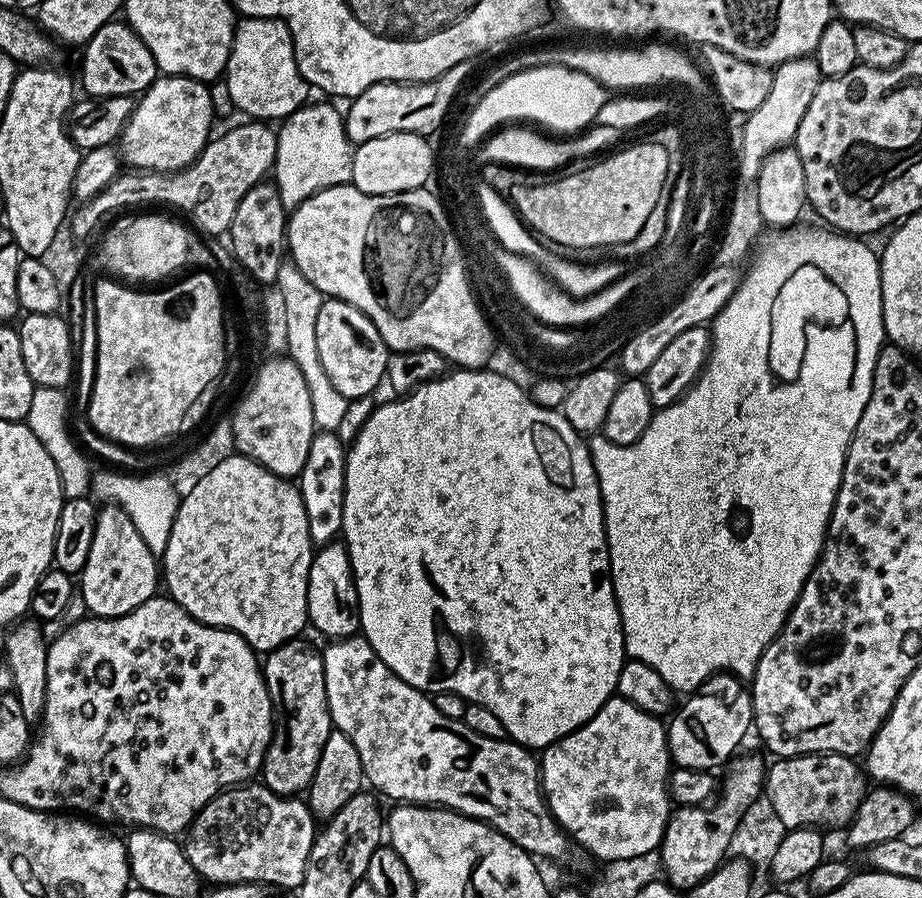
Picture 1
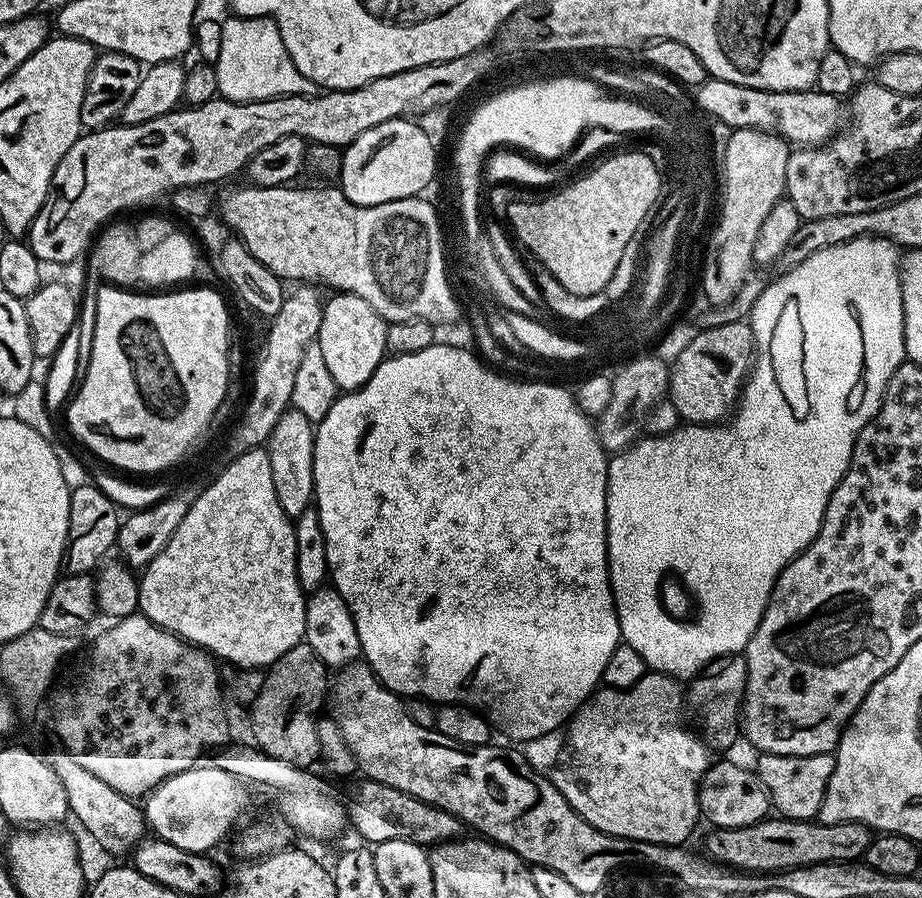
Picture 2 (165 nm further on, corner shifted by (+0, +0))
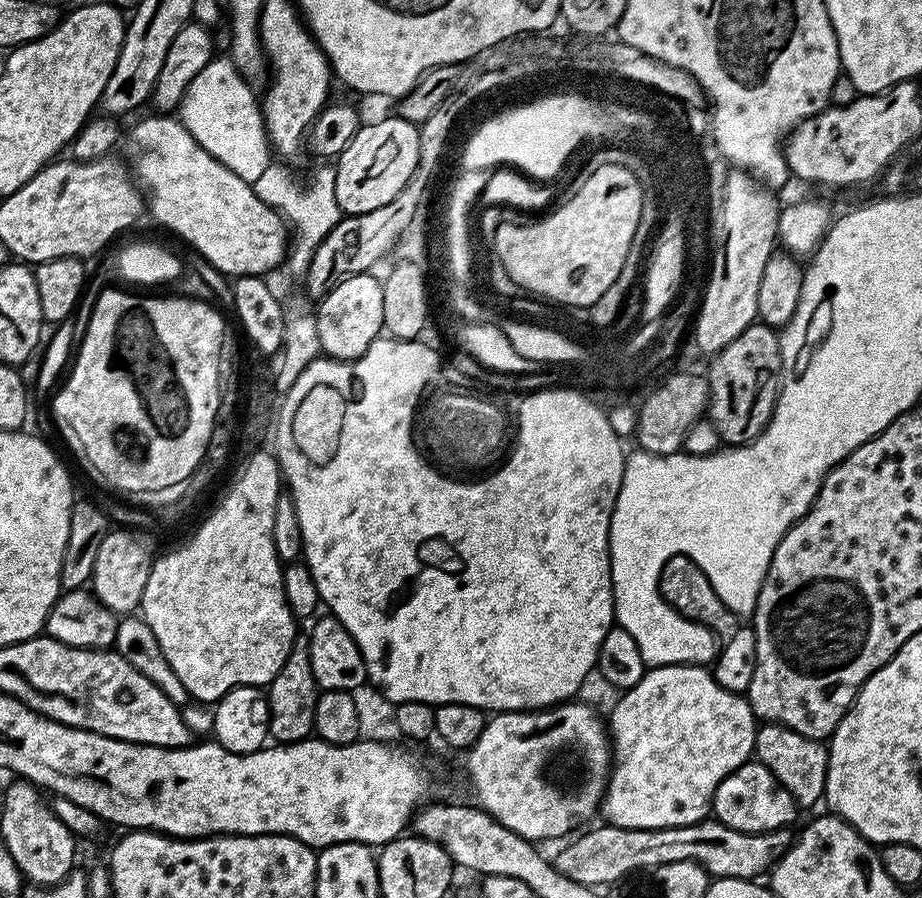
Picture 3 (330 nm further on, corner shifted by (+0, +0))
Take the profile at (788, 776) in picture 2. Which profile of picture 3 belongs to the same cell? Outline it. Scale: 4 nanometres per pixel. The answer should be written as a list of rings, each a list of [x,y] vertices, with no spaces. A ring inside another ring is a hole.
[[[761,723],[756,729],[755,759],[795,798],[797,805],[821,803],[828,773],[828,746],[823,740],[806,738],[781,724]]]

